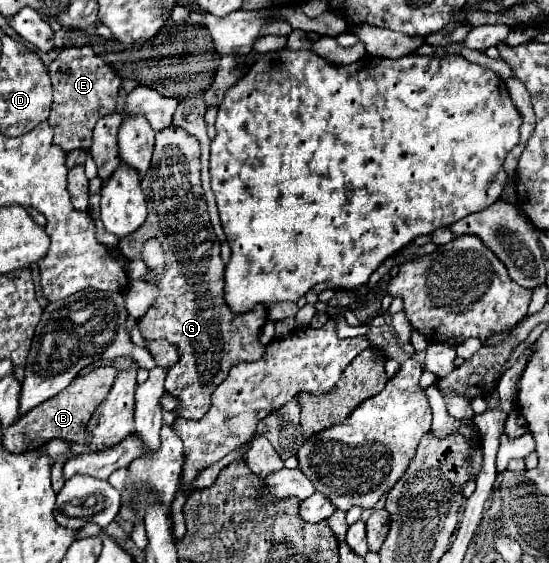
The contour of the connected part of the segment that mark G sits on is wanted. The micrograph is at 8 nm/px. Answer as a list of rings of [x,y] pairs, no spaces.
[[[166,127],[160,133],[156,133],[156,145],[150,169],[146,177],[142,179],[142,191],[146,195],[148,203],[148,219],[140,227],[140,231],[120,239],[118,249],[128,259],[138,259],[142,243],[150,237],[156,237],[162,243],[162,249],[166,253],[166,271],[164,275],[156,277],[156,285],[160,287],[160,295],[156,303],[148,309],[144,317],[138,319],[138,329],[144,339],[168,339],[174,343],[180,351],[180,361],[168,369],[166,377],[166,391],[180,399],[180,411],[178,415],[184,419],[200,419],[208,407],[210,407],[210,395],[212,391],[228,377],[230,369],[242,361],[258,361],[266,345],[258,341],[260,329],[266,323],[266,307],[258,303],[252,311],[246,313],[234,313],[224,299],[224,263],[220,259],[220,241],[214,235],[208,211],[206,211],[206,199],[200,183],[200,145],[198,139],[190,133],[186,133],[180,127]]]

